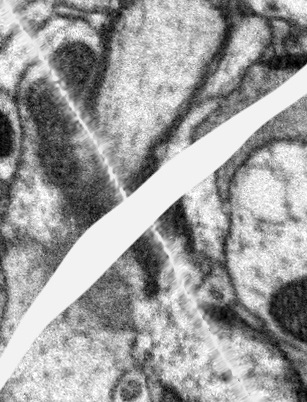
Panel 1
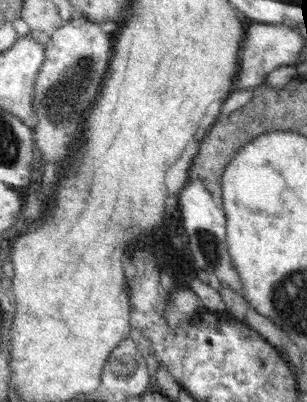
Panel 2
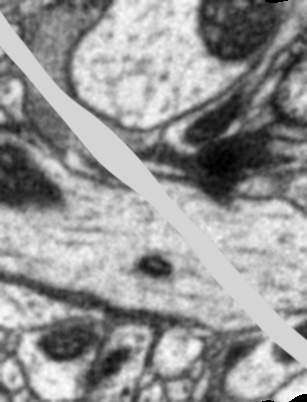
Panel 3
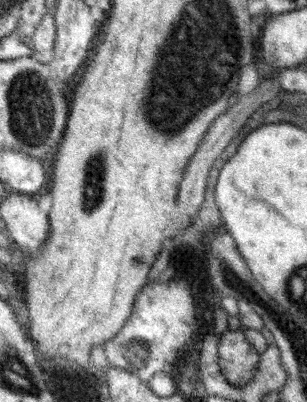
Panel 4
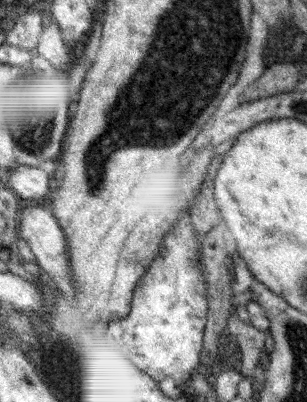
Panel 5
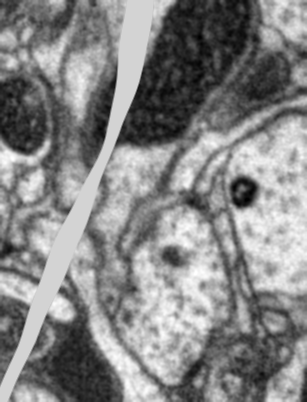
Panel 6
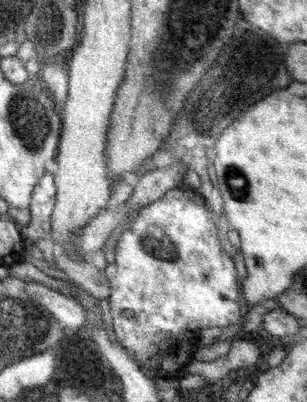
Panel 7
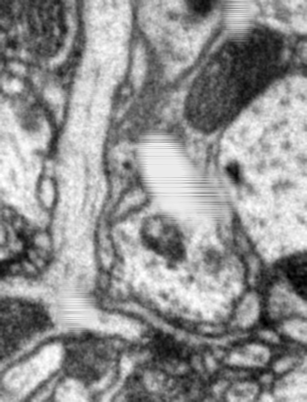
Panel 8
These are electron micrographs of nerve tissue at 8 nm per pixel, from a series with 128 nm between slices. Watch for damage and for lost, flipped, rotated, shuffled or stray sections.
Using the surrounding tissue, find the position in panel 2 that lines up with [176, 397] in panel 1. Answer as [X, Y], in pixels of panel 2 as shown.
[167, 387]

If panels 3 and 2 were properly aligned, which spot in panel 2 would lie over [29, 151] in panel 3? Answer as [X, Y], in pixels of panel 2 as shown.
[221, 87]

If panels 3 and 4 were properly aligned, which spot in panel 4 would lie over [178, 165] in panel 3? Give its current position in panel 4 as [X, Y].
[181, 224]

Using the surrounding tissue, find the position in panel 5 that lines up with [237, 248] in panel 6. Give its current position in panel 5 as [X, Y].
[233, 247]

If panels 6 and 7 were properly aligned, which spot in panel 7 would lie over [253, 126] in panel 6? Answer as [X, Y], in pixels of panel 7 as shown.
[241, 122]

